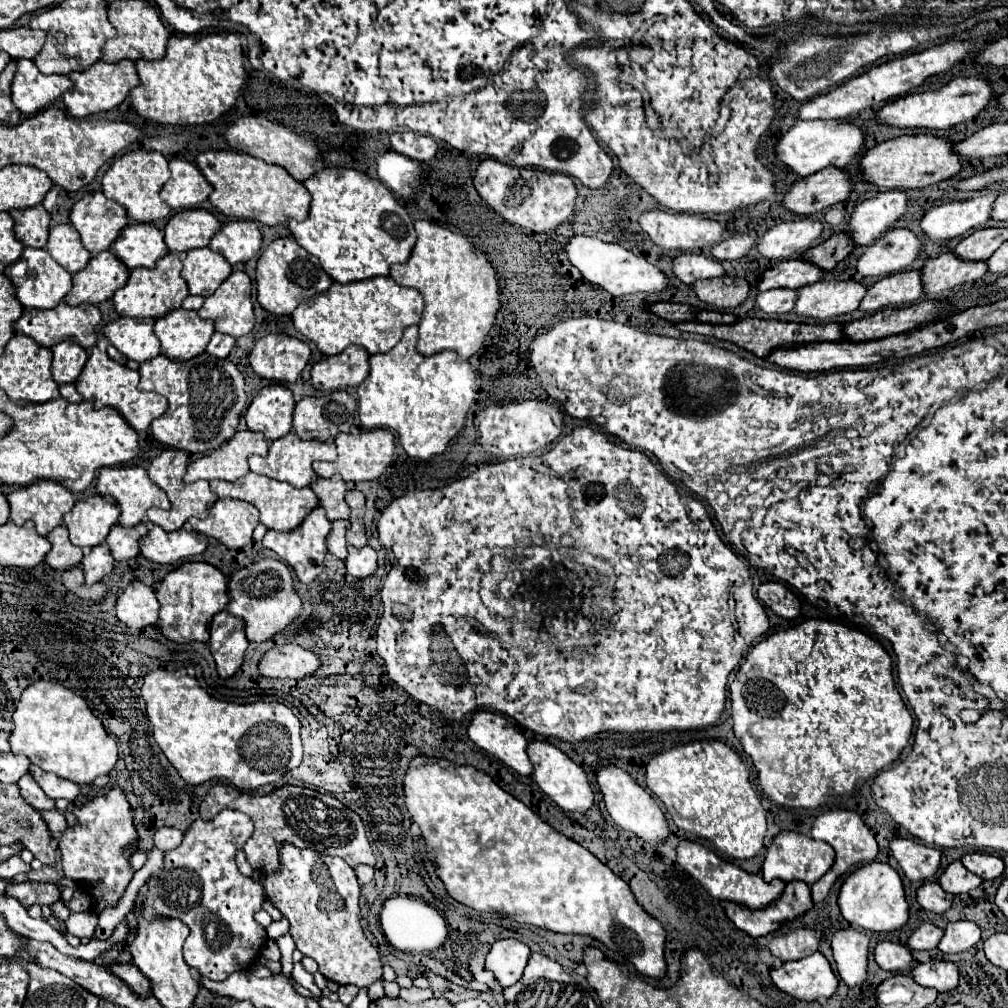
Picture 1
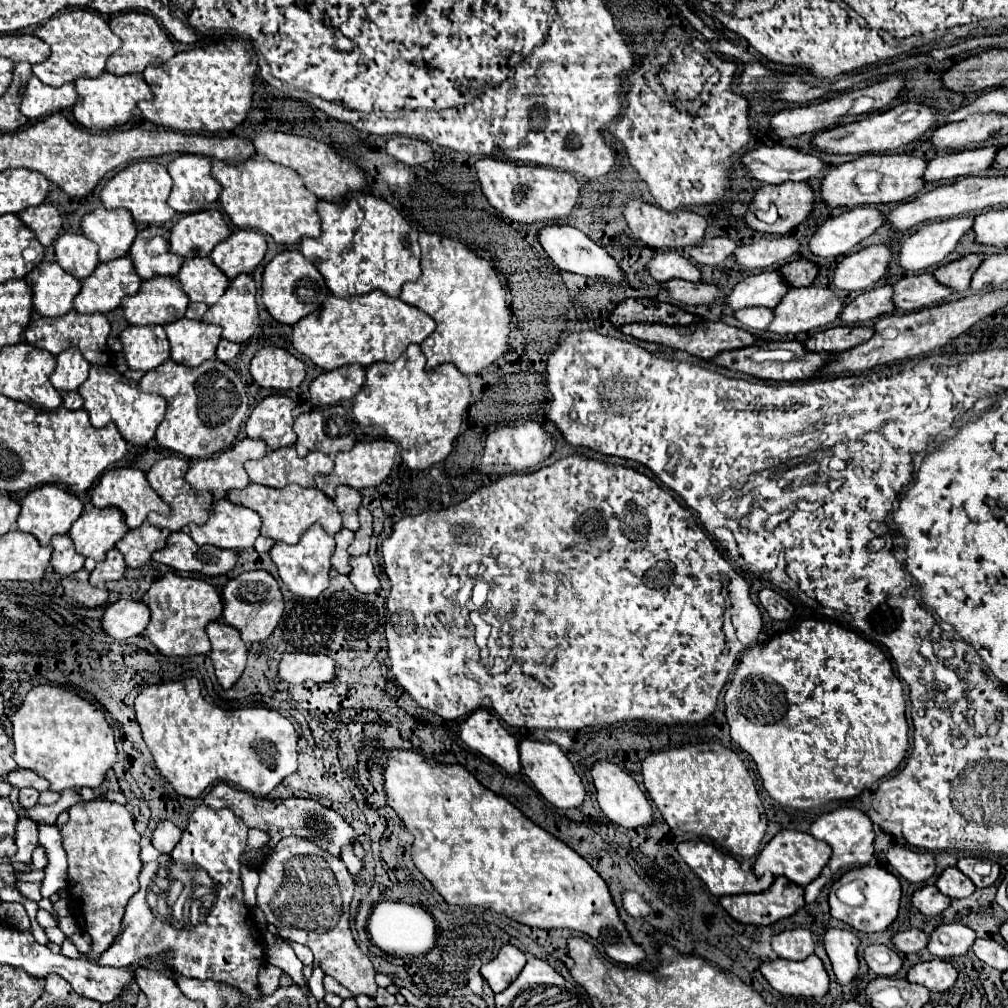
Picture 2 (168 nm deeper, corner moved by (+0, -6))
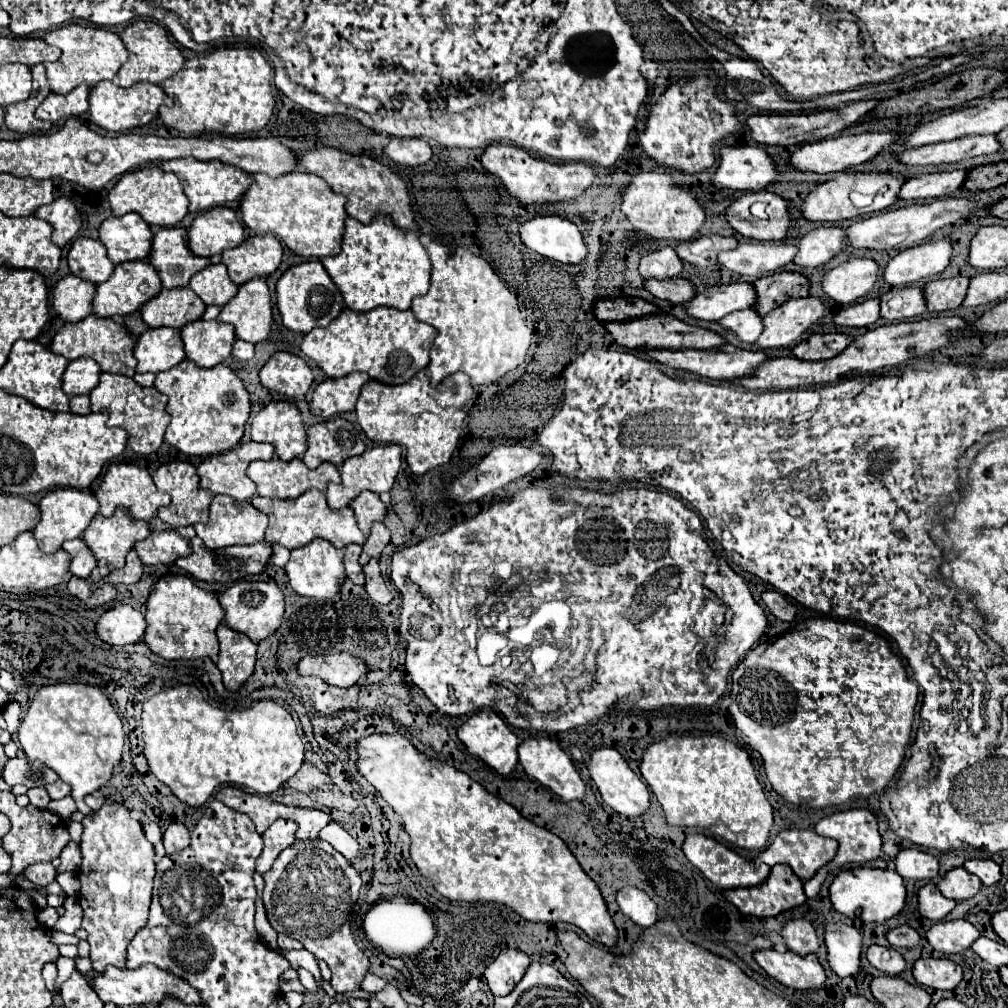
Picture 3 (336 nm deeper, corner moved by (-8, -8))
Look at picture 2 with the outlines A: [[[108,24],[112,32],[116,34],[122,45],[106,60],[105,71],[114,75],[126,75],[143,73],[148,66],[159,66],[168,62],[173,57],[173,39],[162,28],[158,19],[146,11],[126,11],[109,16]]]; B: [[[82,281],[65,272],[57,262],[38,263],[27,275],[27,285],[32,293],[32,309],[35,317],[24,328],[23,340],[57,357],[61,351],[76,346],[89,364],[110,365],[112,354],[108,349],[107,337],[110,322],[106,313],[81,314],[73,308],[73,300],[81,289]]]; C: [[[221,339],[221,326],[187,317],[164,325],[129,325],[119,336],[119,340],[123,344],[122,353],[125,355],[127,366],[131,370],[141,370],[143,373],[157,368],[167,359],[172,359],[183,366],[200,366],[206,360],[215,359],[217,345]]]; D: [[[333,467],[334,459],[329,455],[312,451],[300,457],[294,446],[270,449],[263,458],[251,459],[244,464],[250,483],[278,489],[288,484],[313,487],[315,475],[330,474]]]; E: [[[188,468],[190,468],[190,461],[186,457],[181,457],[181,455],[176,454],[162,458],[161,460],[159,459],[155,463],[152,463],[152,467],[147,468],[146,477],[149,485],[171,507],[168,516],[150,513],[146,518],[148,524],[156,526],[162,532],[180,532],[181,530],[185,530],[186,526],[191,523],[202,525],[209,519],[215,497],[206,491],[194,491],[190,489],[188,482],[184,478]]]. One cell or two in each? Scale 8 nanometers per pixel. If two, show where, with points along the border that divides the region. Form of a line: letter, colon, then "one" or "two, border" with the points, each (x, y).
A: one
B: two, border (74, 309), (70, 309), (58, 316), (35, 316)
C: two, border (163, 325), (162, 327), (169, 344), (170, 358)
D: one
E: one

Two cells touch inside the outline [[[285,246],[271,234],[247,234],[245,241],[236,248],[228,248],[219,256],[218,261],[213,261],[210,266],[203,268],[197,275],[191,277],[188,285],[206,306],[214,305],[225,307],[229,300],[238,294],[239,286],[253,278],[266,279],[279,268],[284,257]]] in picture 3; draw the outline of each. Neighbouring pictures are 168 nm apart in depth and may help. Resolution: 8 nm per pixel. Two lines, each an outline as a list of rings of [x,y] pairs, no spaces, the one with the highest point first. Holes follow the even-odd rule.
[[[247,234],[245,241],[236,248],[224,250],[218,258],[227,267],[230,278],[237,286],[253,278],[266,279],[279,268],[285,246],[271,234]]]
[[[218,261],[191,277],[188,285],[206,306],[225,307],[238,294],[239,286],[230,278],[227,267]]]

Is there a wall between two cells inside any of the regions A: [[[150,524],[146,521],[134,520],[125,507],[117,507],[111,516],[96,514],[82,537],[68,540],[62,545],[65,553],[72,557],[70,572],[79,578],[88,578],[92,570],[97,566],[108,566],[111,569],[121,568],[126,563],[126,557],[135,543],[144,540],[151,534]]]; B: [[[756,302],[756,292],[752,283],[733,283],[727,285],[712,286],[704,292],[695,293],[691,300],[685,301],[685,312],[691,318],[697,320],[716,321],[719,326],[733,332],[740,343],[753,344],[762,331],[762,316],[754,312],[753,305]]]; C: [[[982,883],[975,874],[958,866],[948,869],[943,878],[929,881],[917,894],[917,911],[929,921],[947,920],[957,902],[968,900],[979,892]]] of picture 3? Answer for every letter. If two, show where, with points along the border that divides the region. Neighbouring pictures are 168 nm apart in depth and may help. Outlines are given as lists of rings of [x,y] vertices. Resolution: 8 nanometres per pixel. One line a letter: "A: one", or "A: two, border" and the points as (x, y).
A: two, border (82, 537), (91, 551), (98, 565)
B: two, border (751, 309), (746, 307), (731, 311), (716, 321)
C: two, border (935, 881), (936, 887), (946, 897), (952, 898), (956, 902)

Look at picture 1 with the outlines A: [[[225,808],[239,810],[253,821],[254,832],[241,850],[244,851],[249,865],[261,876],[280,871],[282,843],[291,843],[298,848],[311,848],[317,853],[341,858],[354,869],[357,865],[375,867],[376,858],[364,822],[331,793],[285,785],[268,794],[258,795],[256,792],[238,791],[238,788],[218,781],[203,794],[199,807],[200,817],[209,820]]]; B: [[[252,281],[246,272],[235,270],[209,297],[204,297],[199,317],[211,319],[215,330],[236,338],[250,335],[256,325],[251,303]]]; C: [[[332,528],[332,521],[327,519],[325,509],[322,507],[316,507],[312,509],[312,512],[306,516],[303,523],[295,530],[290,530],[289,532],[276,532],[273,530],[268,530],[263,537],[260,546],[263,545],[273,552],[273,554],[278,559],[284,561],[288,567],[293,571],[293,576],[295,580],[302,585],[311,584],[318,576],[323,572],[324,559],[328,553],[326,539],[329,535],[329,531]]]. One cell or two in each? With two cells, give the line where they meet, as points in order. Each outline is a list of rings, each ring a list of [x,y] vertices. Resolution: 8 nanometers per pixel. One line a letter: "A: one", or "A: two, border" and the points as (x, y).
A: one
B: one
C: one

